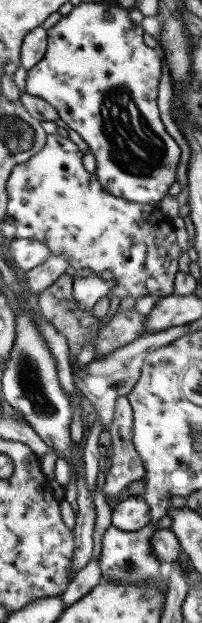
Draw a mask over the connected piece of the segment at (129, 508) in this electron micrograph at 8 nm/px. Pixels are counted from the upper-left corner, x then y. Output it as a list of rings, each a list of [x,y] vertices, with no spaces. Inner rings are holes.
[[[129,496],[112,510],[112,524],[125,531],[137,531],[149,522],[150,508],[141,496]]]

